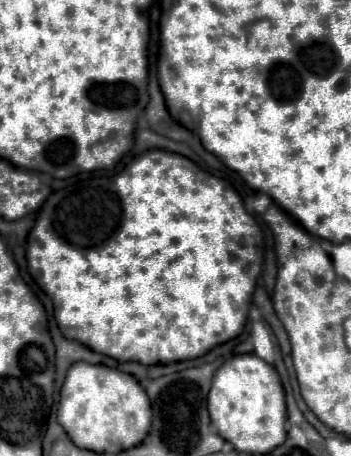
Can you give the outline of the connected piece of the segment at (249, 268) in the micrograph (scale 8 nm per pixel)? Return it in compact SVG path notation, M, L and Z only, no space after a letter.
M147 150L119 174L107 174L107 170L83 172L69 178L69 184L65 188L53 192L43 204L43 208L39 210L37 222L33 230L29 232L27 262L29 262L29 272L35 278L35 282L53 300L55 318L65 338L79 340L87 348L107 354L115 360L121 360L121 362L133 360L133 362L141 362L149 366L149 364L193 360L197 356L207 354L213 346L233 340L235 336L243 332L251 298L253 298L253 290L261 274L261 264L263 264L261 244L263 244L263 232L257 220L245 210L241 196L233 190L229 182L201 170L193 160L181 154L167 152L167 150Z

